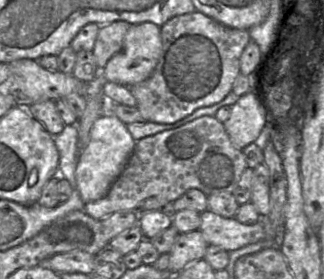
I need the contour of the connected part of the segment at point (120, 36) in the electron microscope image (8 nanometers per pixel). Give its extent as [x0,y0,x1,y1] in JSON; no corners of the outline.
[92,21,130,70]

